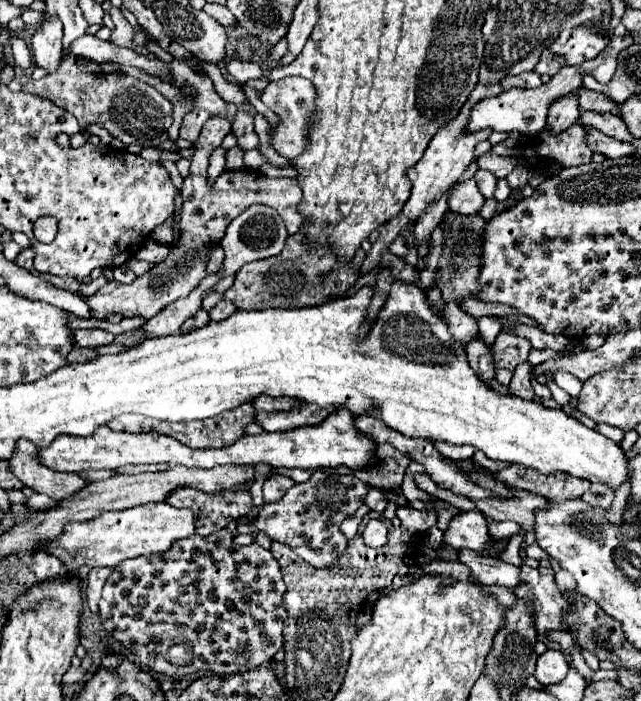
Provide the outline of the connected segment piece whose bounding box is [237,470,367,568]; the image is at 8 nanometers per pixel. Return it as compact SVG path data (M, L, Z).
M315 470L305 484L295 484L291 490L287 490L287 494L279 502L263 504L255 522L251 526L239 524L237 532L239 534L263 532L271 540L291 546L311 566L327 568L333 566L335 560L345 552L347 538L339 532L339 524L347 516L355 514L355 510L363 504L365 492L367 486L351 474L327 476L325 472Z

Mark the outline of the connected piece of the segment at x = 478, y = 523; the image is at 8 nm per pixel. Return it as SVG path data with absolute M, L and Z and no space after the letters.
M478 510L462 512L460 516L454 517L449 529L445 532L447 546L454 549L471 549L475 552L483 552L487 542L493 540L489 534L487 520Z

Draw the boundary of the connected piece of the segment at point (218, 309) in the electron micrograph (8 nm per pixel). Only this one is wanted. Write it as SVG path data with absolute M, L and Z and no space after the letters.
M221 300L221 302L217 302L217 304L211 308L209 320L211 320L211 322L221 322L221 320L229 318L233 312L235 312L235 306L231 306L231 302L227 302L227 300Z

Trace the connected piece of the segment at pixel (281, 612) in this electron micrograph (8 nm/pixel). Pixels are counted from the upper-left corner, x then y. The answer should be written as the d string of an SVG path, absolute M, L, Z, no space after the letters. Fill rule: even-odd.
M227 528L219 530L219 534L213 534L211 538L199 538L197 534L183 538L179 542L173 542L173 546L167 552L157 552L157 554L149 554L149 556L139 556L139 558L131 558L127 562L121 562L113 568L111 576L107 578L105 586L103 586L103 596L99 600L99 616L101 616L101 624L103 628L117 640L121 642L129 652L133 652L139 662L149 668L151 672L159 672L165 676L193 676L193 674L219 674L219 676L227 676L227 674L235 674L235 672L247 672L253 670L257 666L269 666L269 662L275 654L283 648L283 620L287 618L285 606L283 606L283 594L285 594L285 582L279 570L277 560L273 558L273 554L265 548L261 548L259 544L251 544L251 546L239 546L233 542L233 536Z

